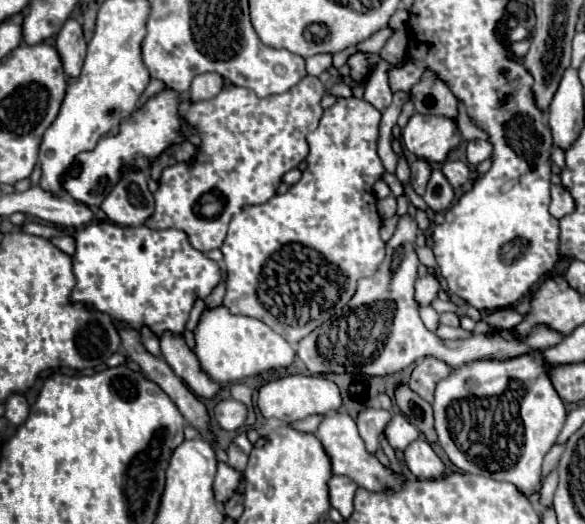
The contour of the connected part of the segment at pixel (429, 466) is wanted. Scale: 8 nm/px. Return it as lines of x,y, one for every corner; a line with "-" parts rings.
423,438
413,440
413,444
409,444
409,448
405,448
403,458
405,458
407,468
421,480
439,478
445,472
443,462
433,452
431,444
427,440
423,440

